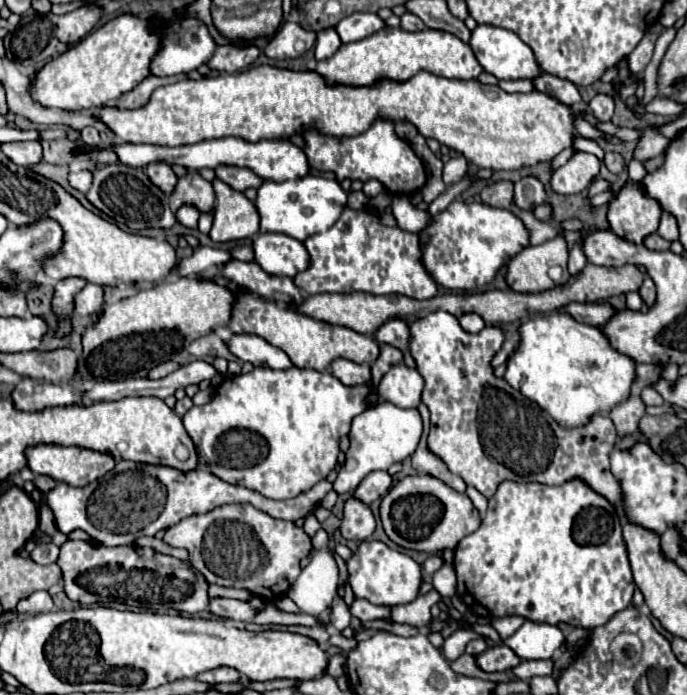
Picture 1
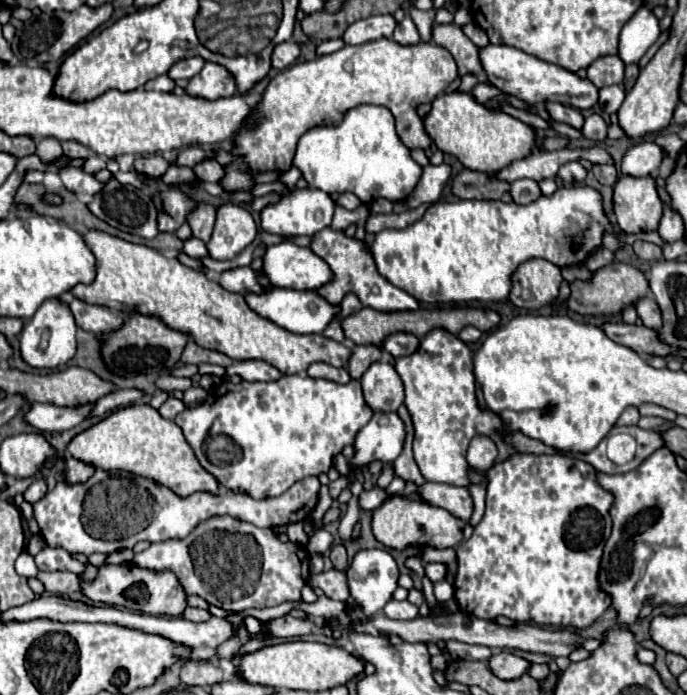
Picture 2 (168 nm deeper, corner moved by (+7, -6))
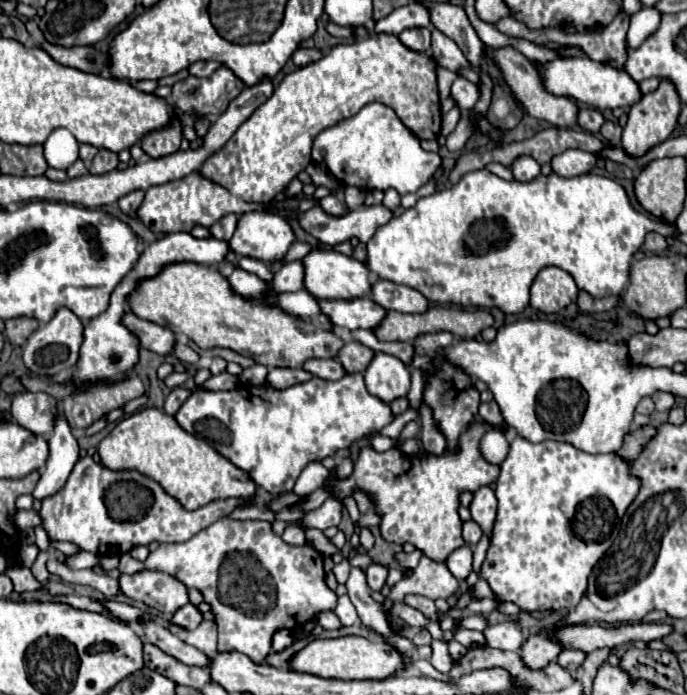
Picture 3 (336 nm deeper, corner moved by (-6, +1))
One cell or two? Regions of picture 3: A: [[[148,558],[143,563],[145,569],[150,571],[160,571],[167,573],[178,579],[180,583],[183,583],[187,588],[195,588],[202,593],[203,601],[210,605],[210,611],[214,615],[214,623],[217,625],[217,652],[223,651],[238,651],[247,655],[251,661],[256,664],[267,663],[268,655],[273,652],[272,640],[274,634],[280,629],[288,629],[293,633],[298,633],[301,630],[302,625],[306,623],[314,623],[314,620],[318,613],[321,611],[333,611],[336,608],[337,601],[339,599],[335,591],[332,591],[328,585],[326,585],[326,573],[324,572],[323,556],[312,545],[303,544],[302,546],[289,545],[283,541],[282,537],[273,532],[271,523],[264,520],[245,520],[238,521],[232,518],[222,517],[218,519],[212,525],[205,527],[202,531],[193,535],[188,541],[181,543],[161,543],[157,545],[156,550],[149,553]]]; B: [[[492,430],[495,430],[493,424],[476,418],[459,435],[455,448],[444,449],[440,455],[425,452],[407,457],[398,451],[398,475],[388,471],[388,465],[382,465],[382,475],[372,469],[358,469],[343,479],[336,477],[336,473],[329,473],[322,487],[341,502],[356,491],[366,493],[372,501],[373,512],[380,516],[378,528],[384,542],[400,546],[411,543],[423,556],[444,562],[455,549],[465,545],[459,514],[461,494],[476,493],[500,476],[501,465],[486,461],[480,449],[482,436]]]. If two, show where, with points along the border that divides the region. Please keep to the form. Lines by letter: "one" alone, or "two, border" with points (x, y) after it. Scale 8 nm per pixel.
A: one
B: one

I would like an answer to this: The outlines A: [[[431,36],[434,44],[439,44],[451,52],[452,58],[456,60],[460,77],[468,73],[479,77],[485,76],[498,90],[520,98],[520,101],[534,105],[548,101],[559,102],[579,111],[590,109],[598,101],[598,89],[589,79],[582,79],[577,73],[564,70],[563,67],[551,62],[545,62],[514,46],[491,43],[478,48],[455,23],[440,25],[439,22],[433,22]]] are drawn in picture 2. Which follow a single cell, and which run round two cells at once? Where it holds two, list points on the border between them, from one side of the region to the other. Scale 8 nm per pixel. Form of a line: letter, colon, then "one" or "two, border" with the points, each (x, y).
A: two, border (478, 48), (477, 55), (481, 63), (483, 75)

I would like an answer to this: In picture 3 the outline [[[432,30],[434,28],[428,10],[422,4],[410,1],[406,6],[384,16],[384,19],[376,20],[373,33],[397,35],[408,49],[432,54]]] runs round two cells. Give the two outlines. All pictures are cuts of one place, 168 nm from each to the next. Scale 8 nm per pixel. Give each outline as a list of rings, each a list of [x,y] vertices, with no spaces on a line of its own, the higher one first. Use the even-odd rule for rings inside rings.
[[[410,1],[404,7],[399,7],[384,16],[384,19],[376,20],[373,33],[386,33],[399,35],[402,31],[414,28],[427,28],[434,30],[430,21],[428,10],[422,4]]]
[[[414,28],[402,31],[398,39],[408,49],[422,54],[432,54],[432,30],[427,28]]]

